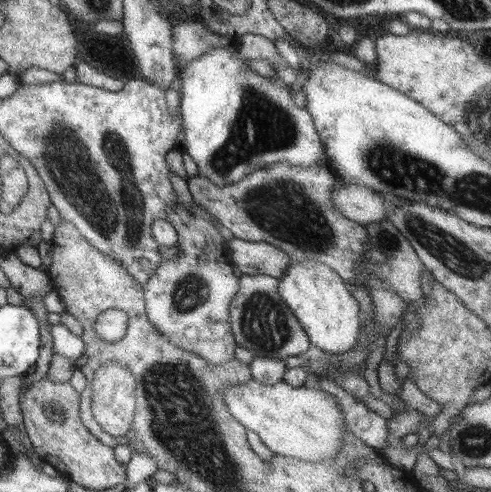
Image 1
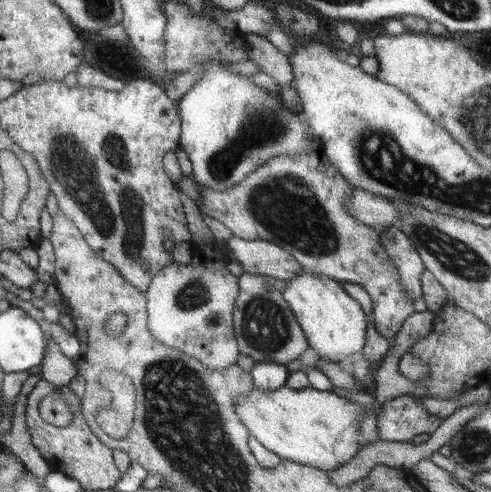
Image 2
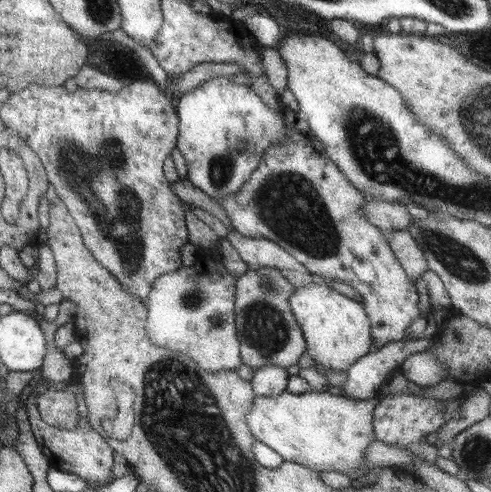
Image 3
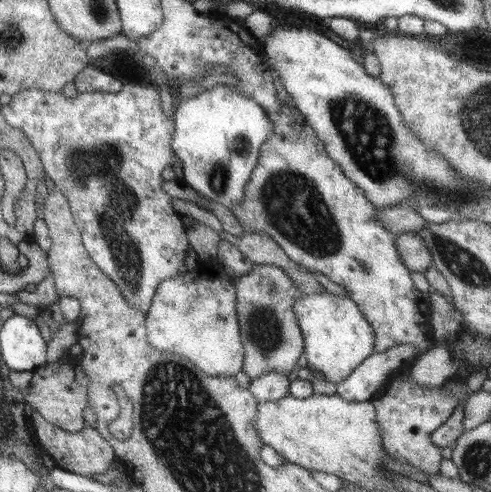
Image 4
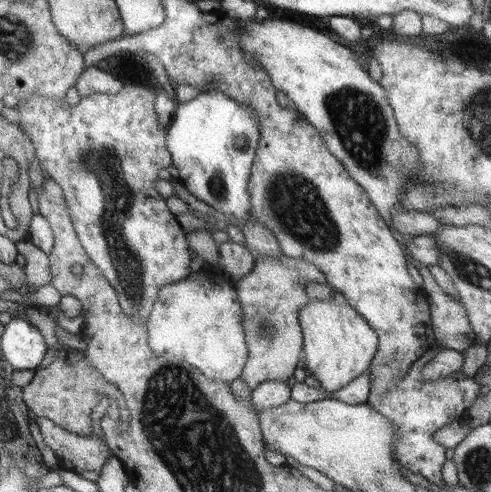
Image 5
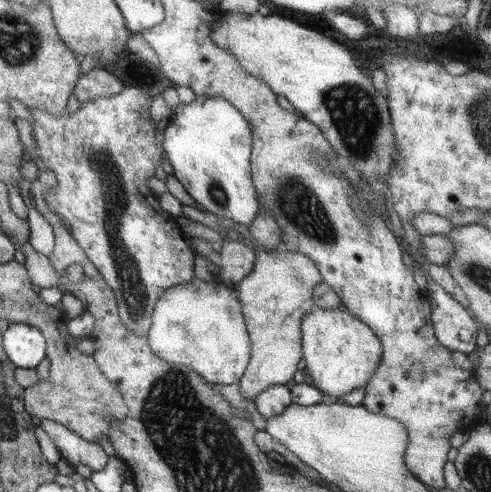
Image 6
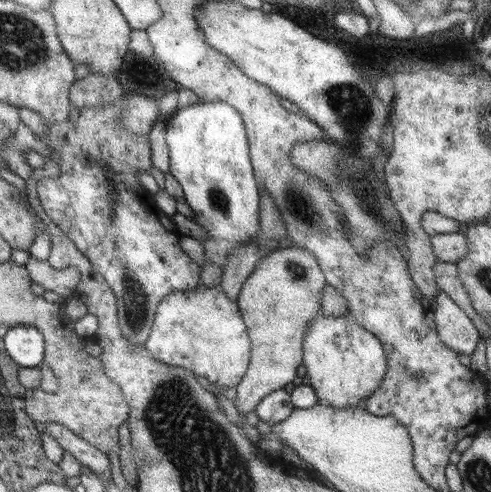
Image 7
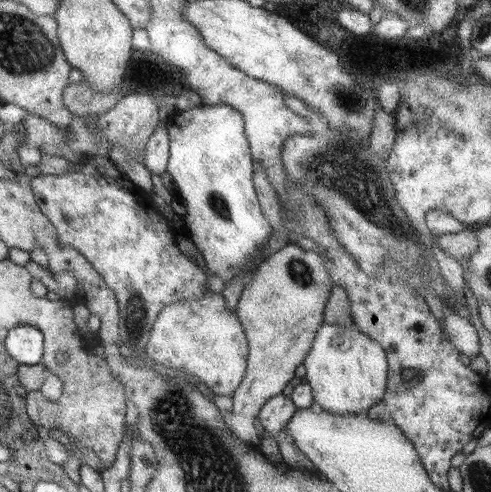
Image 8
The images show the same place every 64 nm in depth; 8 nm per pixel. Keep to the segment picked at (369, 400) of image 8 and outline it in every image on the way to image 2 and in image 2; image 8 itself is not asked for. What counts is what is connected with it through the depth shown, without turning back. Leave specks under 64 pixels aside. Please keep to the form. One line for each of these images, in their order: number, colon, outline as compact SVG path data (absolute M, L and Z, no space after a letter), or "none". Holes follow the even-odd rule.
2: M301 268L295 278L285 280L283 300L289 304L297 324L303 328L309 346L317 350L323 360L339 362L341 358L363 350L367 320L361 306L343 290L339 280L315 270Z
3: M313 278L309 284L295 286L287 302L303 332L307 354L325 370L333 368L343 372L357 358L367 354L371 342L371 322L363 310L363 304L339 294L335 288L331 288L329 280Z
4: M325 288L313 294L303 294L293 302L293 314L301 328L307 354L307 368L325 374L325 382L343 382L365 358L373 354L373 328L363 318L363 312L351 298L333 296Z
5: M335 296L327 300L315 300L307 306L301 306L297 312L299 326L303 332L303 360L305 370L309 370L321 384L321 390L327 394L341 390L355 376L363 374L377 352L377 334L375 330L351 308L345 296Z
6: M341 302L339 306L315 306L301 320L301 354L305 372L313 380L313 388L323 392L321 402L343 402L343 394L365 386L379 366L381 342L369 326L351 314Z
7: M317 312L317 316L305 326L303 332L303 366L309 376L309 388L317 394L319 406L363 406L363 400L375 392L379 382L383 380L385 374L385 350L371 334L365 330L361 324L357 324L349 314L339 314L339 316L327 316L323 312Z

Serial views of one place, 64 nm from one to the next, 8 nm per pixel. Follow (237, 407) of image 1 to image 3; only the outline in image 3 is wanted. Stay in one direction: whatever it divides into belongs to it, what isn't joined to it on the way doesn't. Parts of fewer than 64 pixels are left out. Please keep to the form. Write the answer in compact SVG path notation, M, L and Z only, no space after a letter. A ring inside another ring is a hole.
M397 366L385 374L385 382L381 382L379 392L369 400L351 400L343 396L333 396L329 392L303 392L291 394L281 392L277 396L257 396L253 398L249 410L245 412L245 424L249 426L255 440L269 446L277 452L285 462L295 462L315 472L351 472L361 466L363 450L375 440L373 438L373 410L379 400L397 394L411 394L409 390L417 390L425 398L453 400L457 388L453 382L445 382L441 386L417 386L409 382Z

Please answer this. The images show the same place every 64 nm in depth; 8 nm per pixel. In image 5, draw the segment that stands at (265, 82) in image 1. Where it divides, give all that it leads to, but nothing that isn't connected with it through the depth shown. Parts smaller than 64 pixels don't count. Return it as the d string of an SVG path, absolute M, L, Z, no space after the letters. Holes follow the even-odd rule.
M213 88L175 106L167 144L175 162L177 180L181 180L183 188L217 212L233 214L239 224L245 224L249 216L249 194L245 188L251 178L259 140L261 128L257 114L237 104L235 98L229 98L219 88Z

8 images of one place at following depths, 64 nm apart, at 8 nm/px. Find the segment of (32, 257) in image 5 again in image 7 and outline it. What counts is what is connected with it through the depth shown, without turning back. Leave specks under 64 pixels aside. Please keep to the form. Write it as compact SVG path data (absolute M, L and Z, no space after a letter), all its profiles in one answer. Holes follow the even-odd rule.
M27 258L25 270L29 274L29 280L43 290L57 292L61 298L73 296L75 286L79 282L79 270L77 268L67 268L67 270L53 270L47 260L37 260L37 258Z

